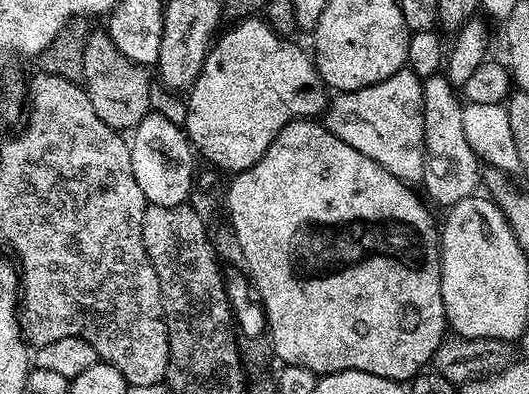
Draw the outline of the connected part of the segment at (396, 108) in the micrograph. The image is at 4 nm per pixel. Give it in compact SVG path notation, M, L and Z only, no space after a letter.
M405 66L393 73L388 80L378 81L368 88L337 93L327 105L322 118L323 125L337 139L344 140L358 152L364 153L364 156L376 160L400 181L409 186L419 185L423 178L425 156L422 83L421 78Z

